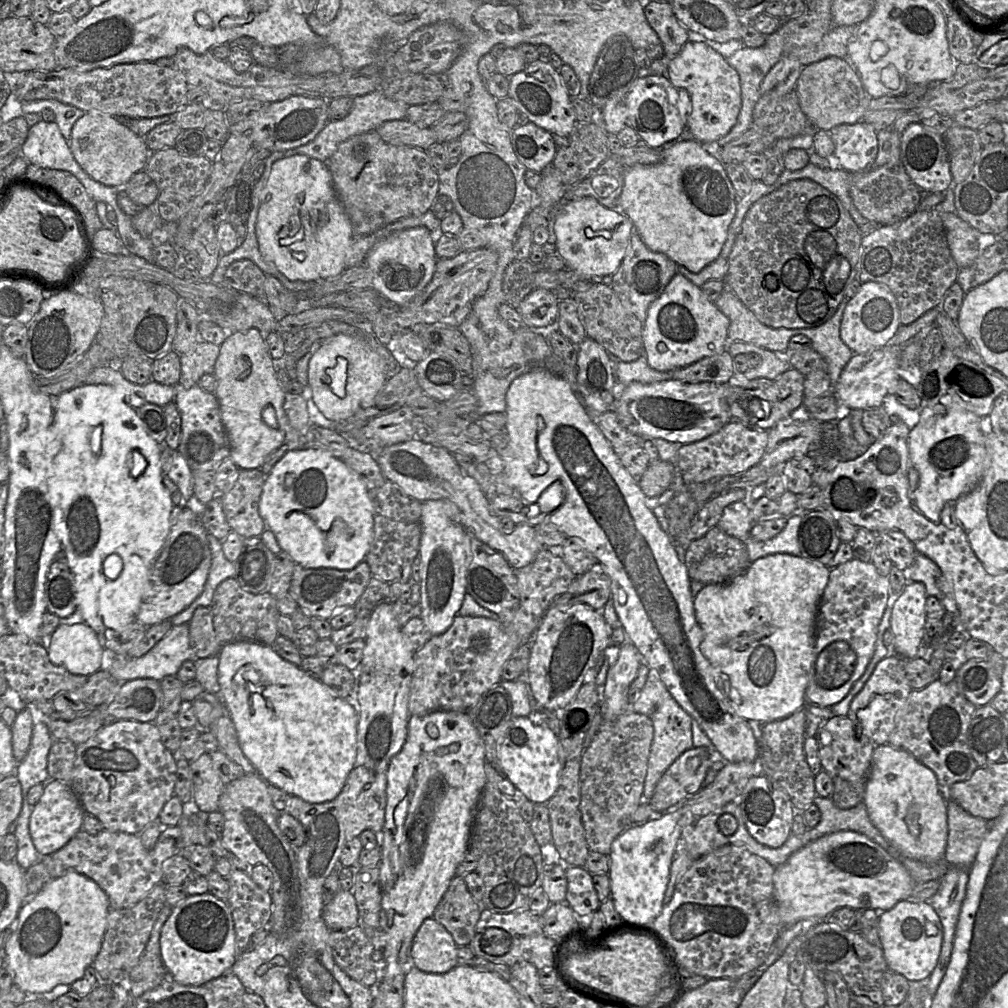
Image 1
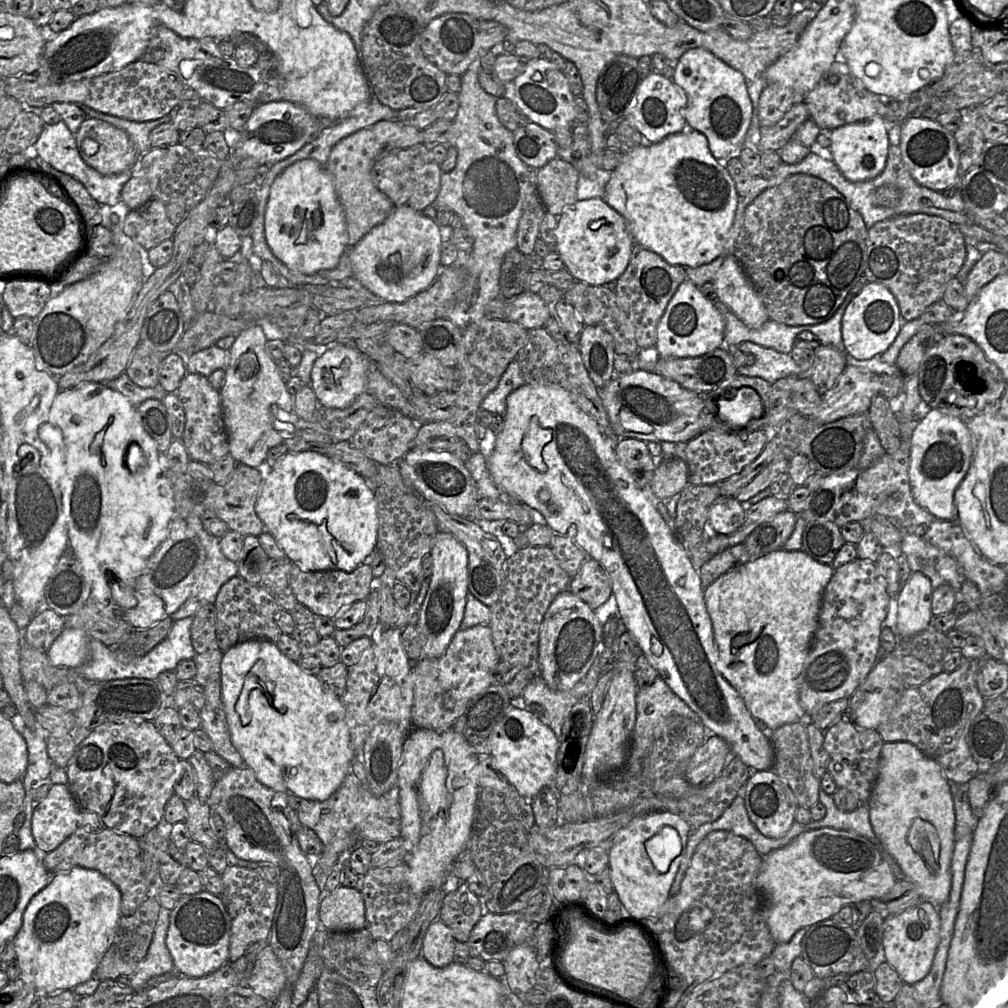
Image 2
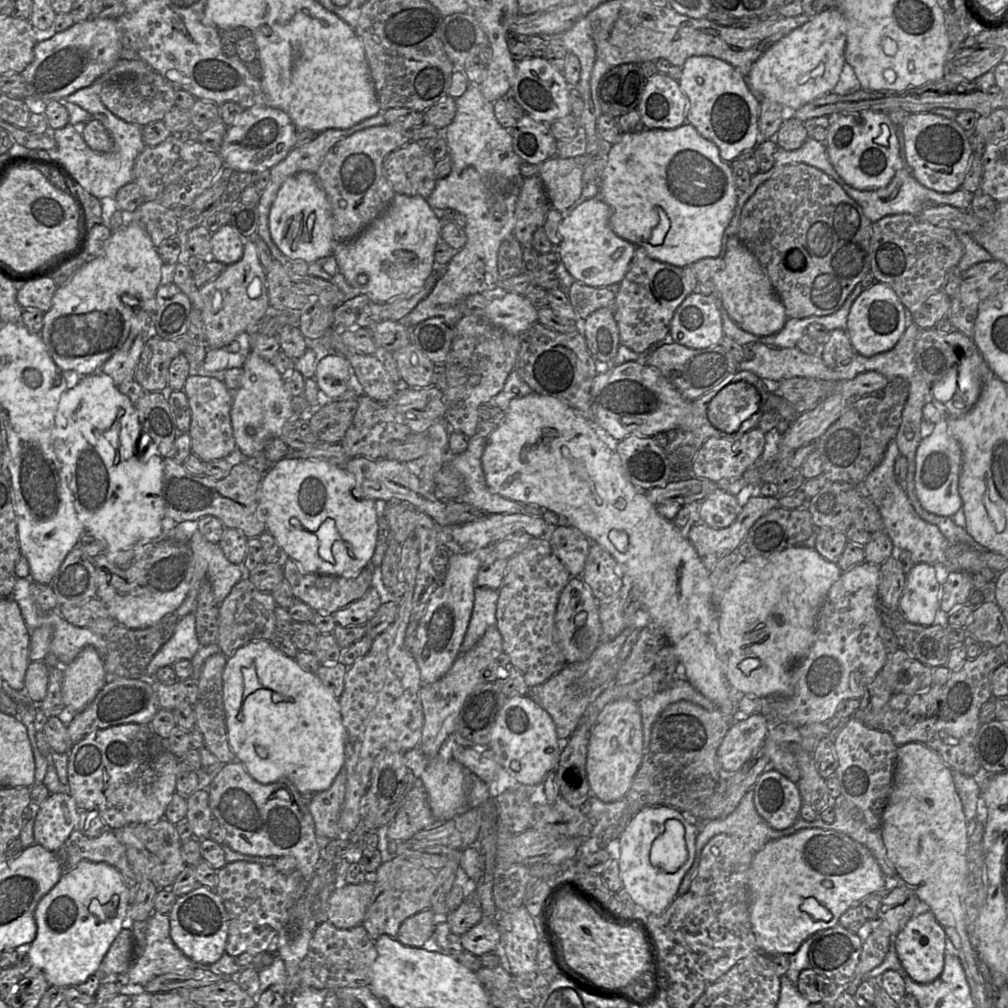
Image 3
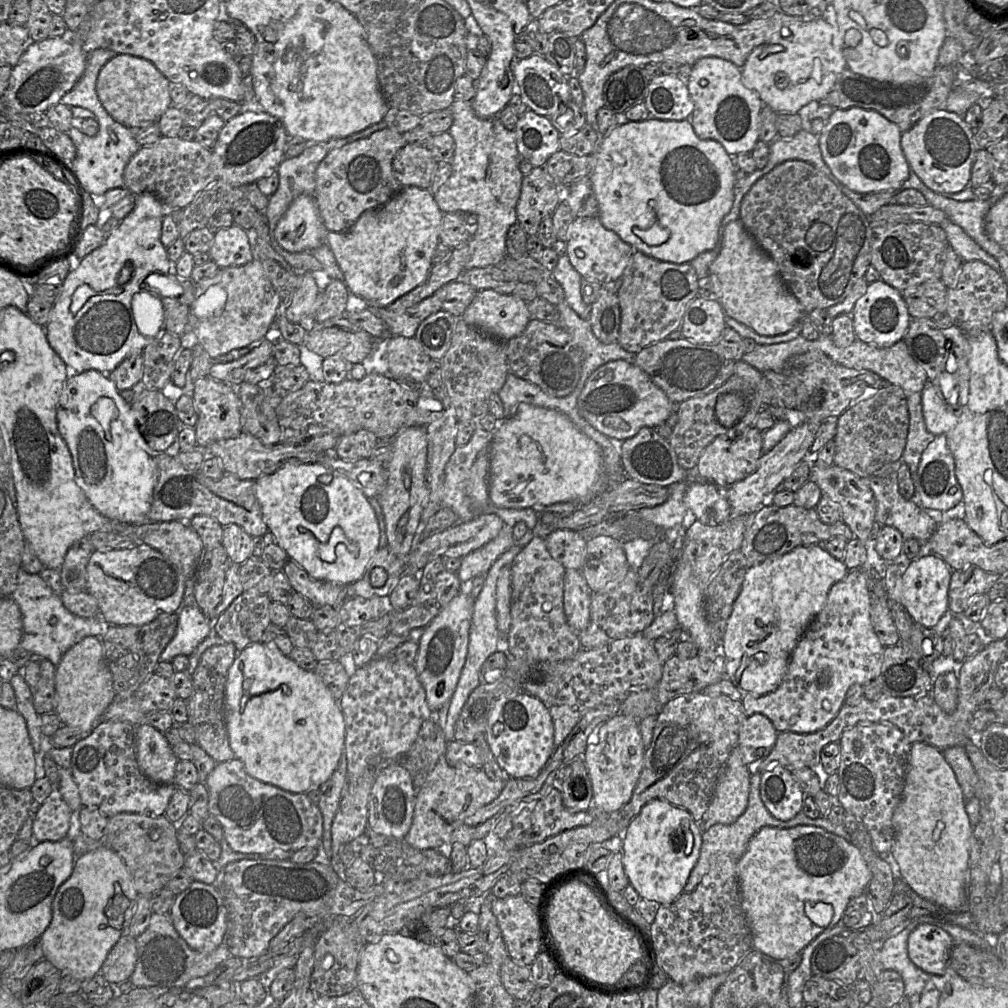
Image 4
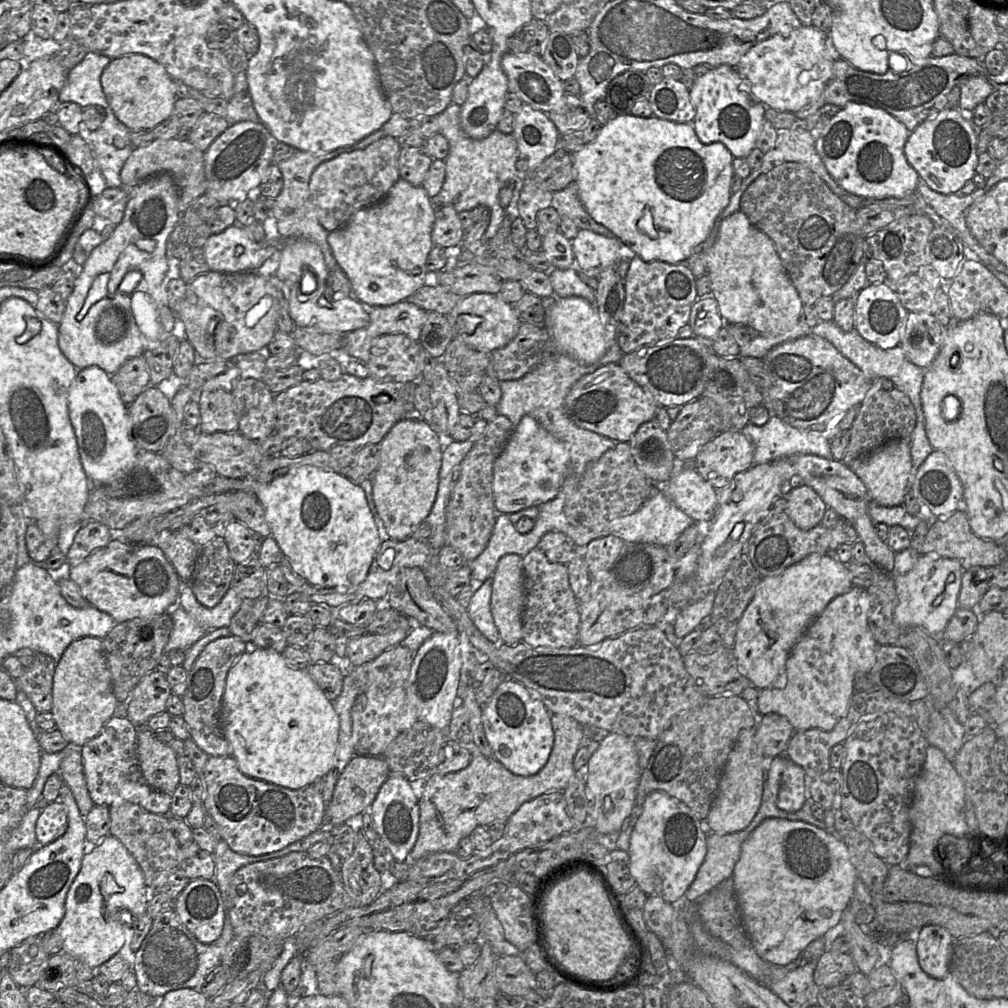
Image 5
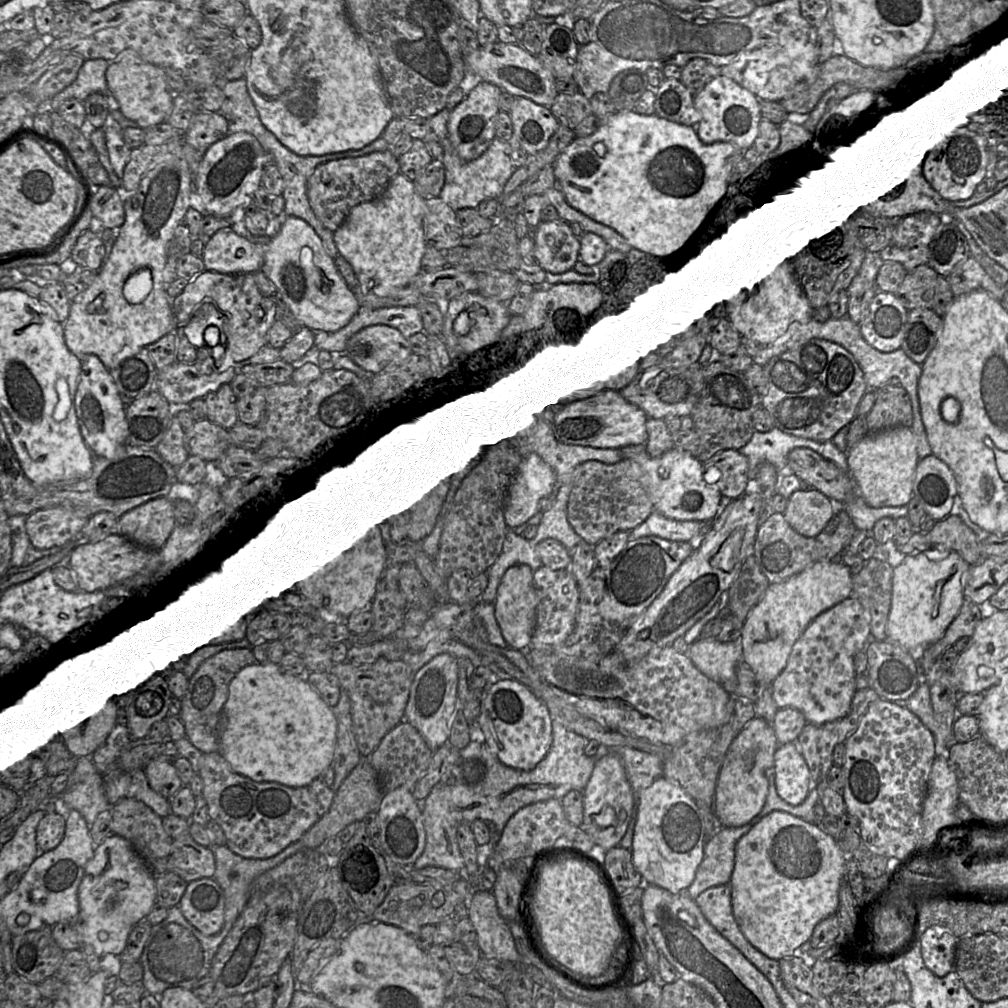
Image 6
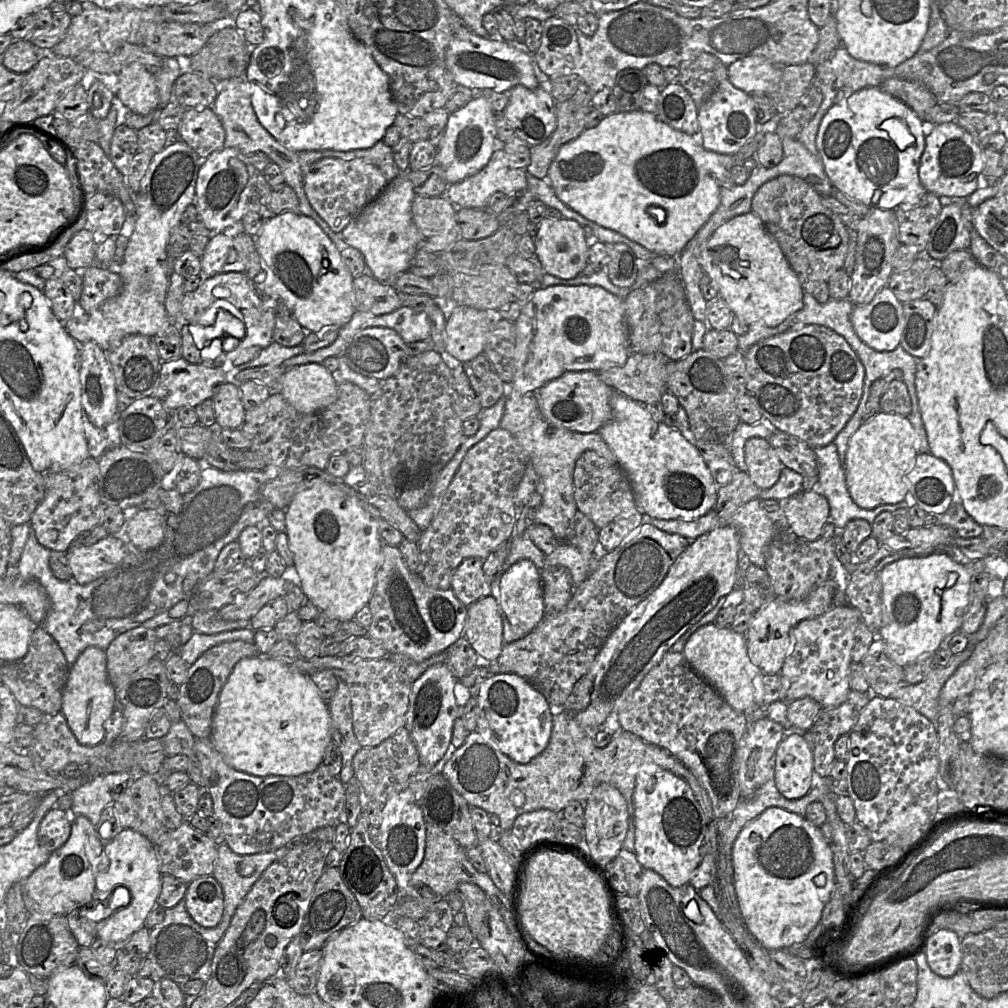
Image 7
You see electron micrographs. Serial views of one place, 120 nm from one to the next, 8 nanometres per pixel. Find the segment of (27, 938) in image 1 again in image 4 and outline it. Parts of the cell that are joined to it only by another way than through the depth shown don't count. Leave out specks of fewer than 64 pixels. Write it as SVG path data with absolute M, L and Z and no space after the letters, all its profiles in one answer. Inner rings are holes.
M101 846L77 857L70 877L57 890L52 902L51 922L39 938L44 959L53 964L62 976L71 975L85 981L101 974L101 967L112 947L122 935L129 934L138 897L127 866L109 846Z

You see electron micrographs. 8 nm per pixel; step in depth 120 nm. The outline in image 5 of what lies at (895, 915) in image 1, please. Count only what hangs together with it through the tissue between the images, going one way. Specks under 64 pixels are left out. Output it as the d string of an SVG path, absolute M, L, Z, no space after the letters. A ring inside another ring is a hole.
M939 925L924 926L917 941L917 956L921 968L931 977L944 978L950 970L955 939Z

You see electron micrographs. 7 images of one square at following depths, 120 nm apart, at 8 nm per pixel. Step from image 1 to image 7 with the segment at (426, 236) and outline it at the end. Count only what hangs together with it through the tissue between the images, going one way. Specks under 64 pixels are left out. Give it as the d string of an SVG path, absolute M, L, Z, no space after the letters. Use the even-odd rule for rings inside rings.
M407 173L389 181L381 193L368 204L341 232L344 242L364 256L368 272L381 282L409 271L418 250L418 230L412 218L412 202L416 194Z

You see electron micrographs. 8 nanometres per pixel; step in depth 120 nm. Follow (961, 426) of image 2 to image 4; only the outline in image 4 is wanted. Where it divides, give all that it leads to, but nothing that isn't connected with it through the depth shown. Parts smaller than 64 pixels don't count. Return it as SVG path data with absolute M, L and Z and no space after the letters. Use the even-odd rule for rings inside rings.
M945 435L935 436L923 451L914 485L923 508L944 512L962 501Z

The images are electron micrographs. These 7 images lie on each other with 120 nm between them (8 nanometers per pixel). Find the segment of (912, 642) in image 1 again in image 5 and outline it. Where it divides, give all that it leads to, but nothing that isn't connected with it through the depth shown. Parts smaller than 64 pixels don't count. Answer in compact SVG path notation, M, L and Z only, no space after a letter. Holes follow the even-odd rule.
M937 553L920 555L907 573L894 576L897 605L894 619L902 630L910 626L923 628L931 636L940 636L958 608L958 595L964 569L960 562Z

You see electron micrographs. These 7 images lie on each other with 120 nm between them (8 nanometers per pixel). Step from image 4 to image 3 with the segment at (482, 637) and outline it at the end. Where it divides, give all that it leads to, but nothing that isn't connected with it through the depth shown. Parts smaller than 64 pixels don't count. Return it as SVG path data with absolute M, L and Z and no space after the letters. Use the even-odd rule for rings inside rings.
M475 587L473 610L461 646L461 653L469 651L488 628L496 625L498 598L499 590Z

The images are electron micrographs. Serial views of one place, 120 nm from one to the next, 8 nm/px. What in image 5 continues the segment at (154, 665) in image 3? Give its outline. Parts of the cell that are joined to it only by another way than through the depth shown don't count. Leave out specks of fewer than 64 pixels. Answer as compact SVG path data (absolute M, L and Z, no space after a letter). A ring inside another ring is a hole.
M178 604L170 610L170 613L173 628L169 640L165 645L165 653L169 653L175 649L188 650L207 633L207 630L199 625L197 621Z

